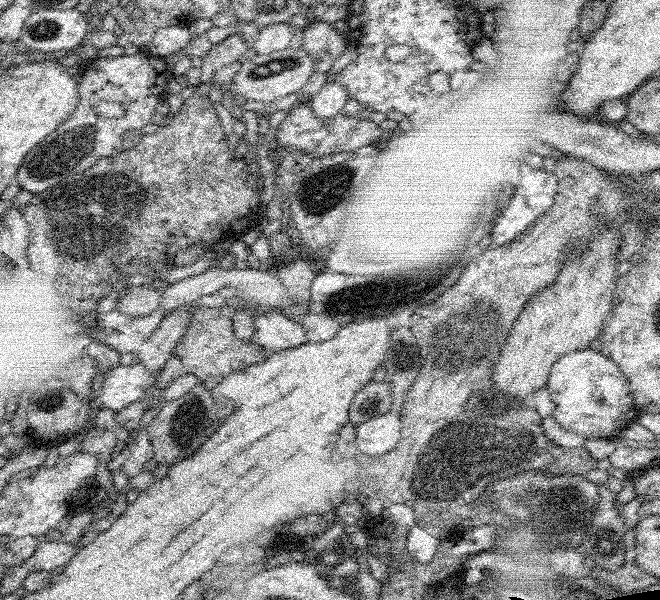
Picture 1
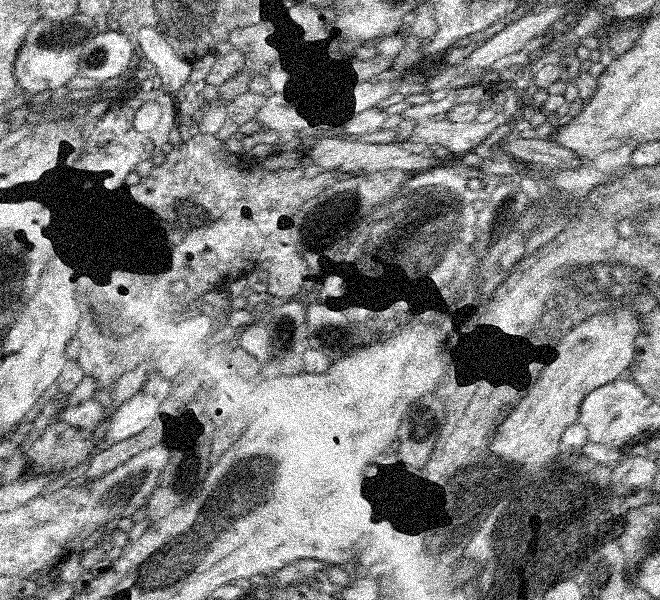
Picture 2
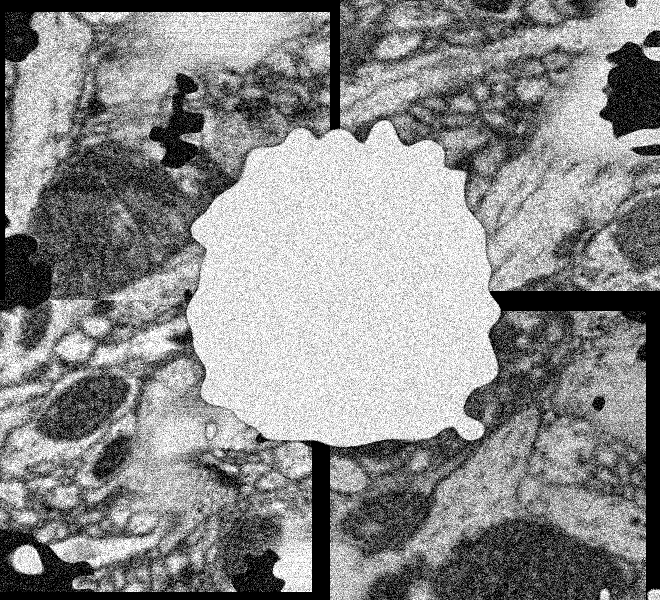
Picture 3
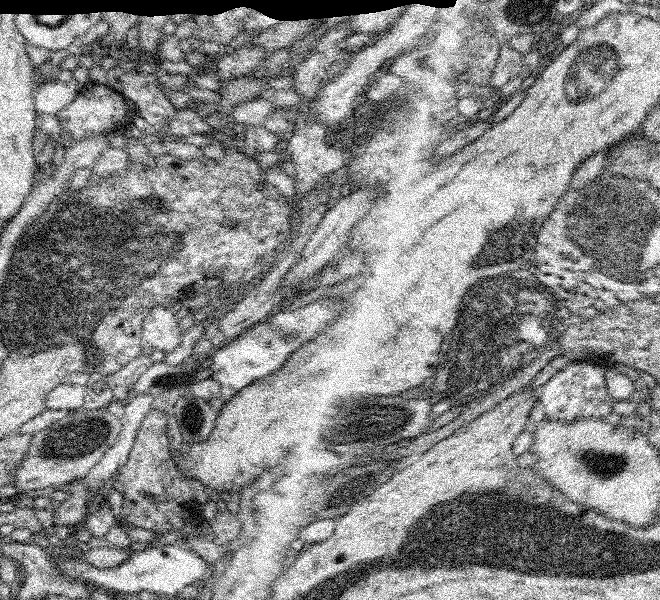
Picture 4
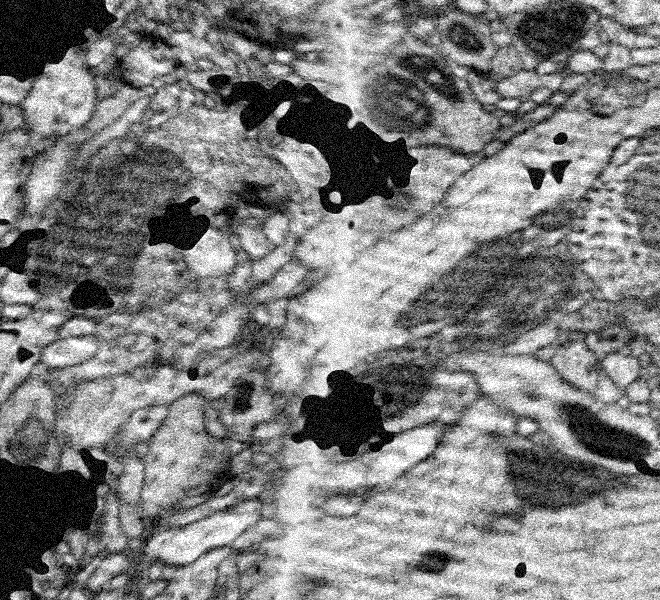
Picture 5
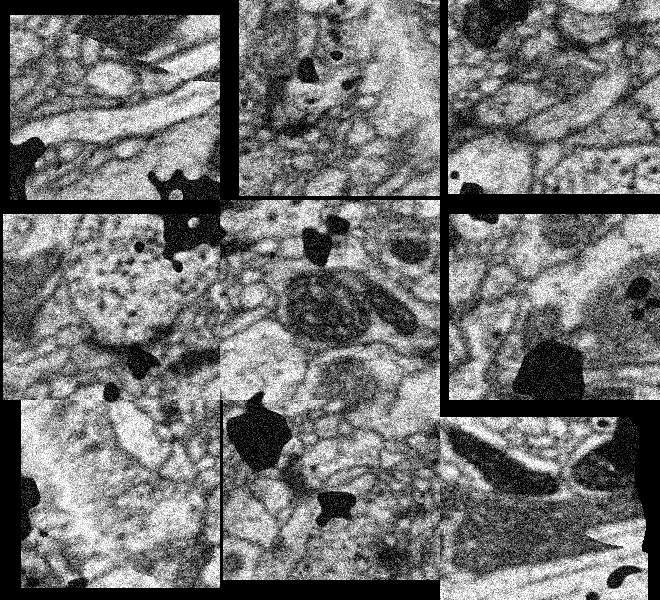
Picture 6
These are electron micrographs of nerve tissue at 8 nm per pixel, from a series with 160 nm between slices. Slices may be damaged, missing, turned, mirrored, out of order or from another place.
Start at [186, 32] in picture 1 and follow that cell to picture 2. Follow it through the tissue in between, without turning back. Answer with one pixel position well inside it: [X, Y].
[172, 74]

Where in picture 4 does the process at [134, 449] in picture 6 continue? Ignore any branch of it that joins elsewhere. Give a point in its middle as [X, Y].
[160, 330]

